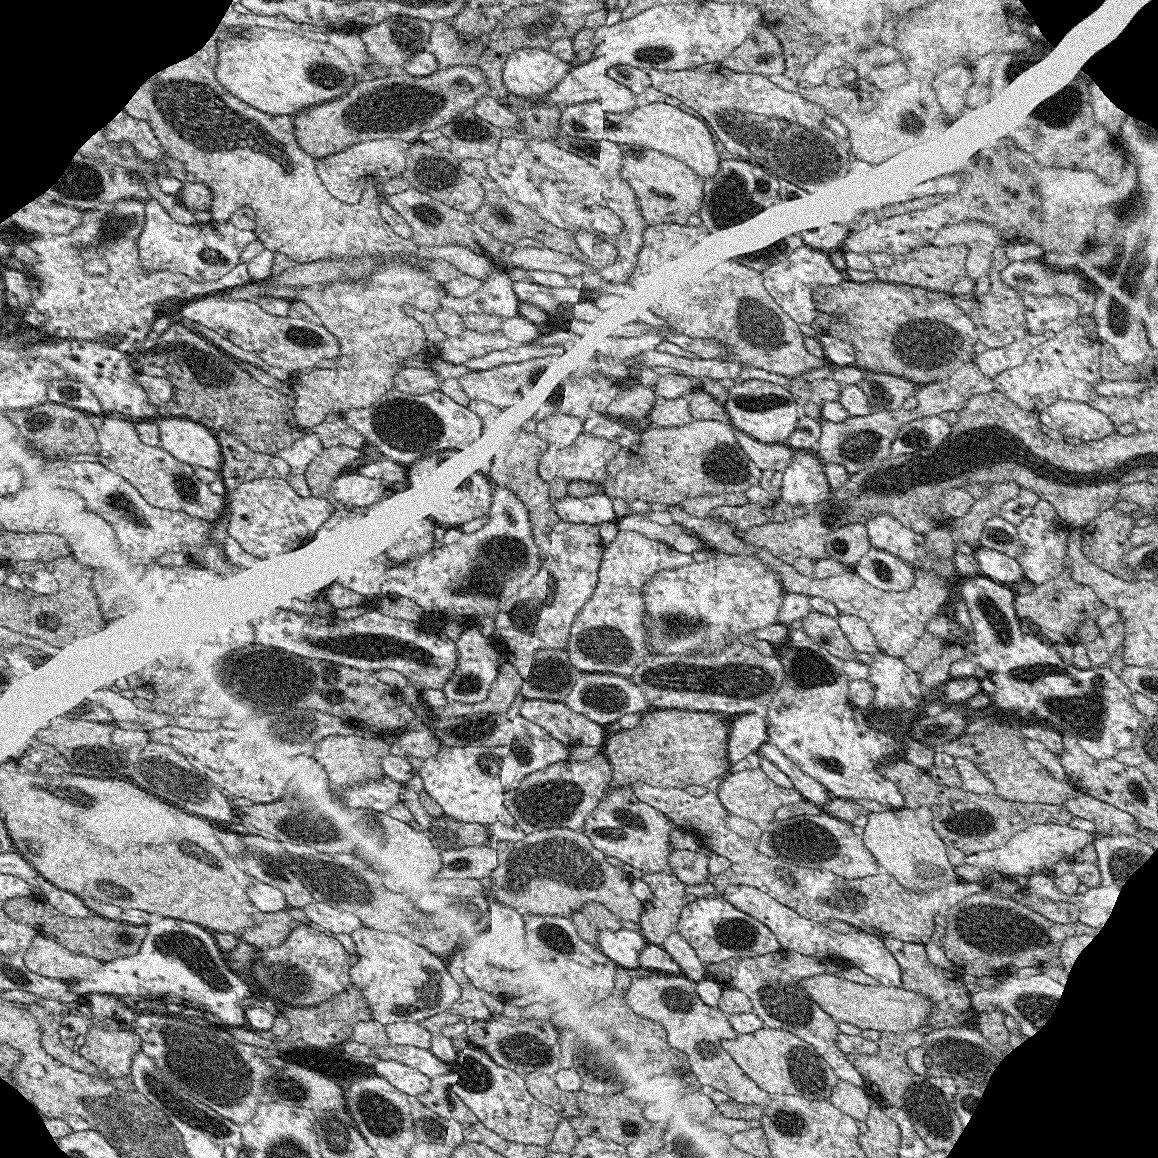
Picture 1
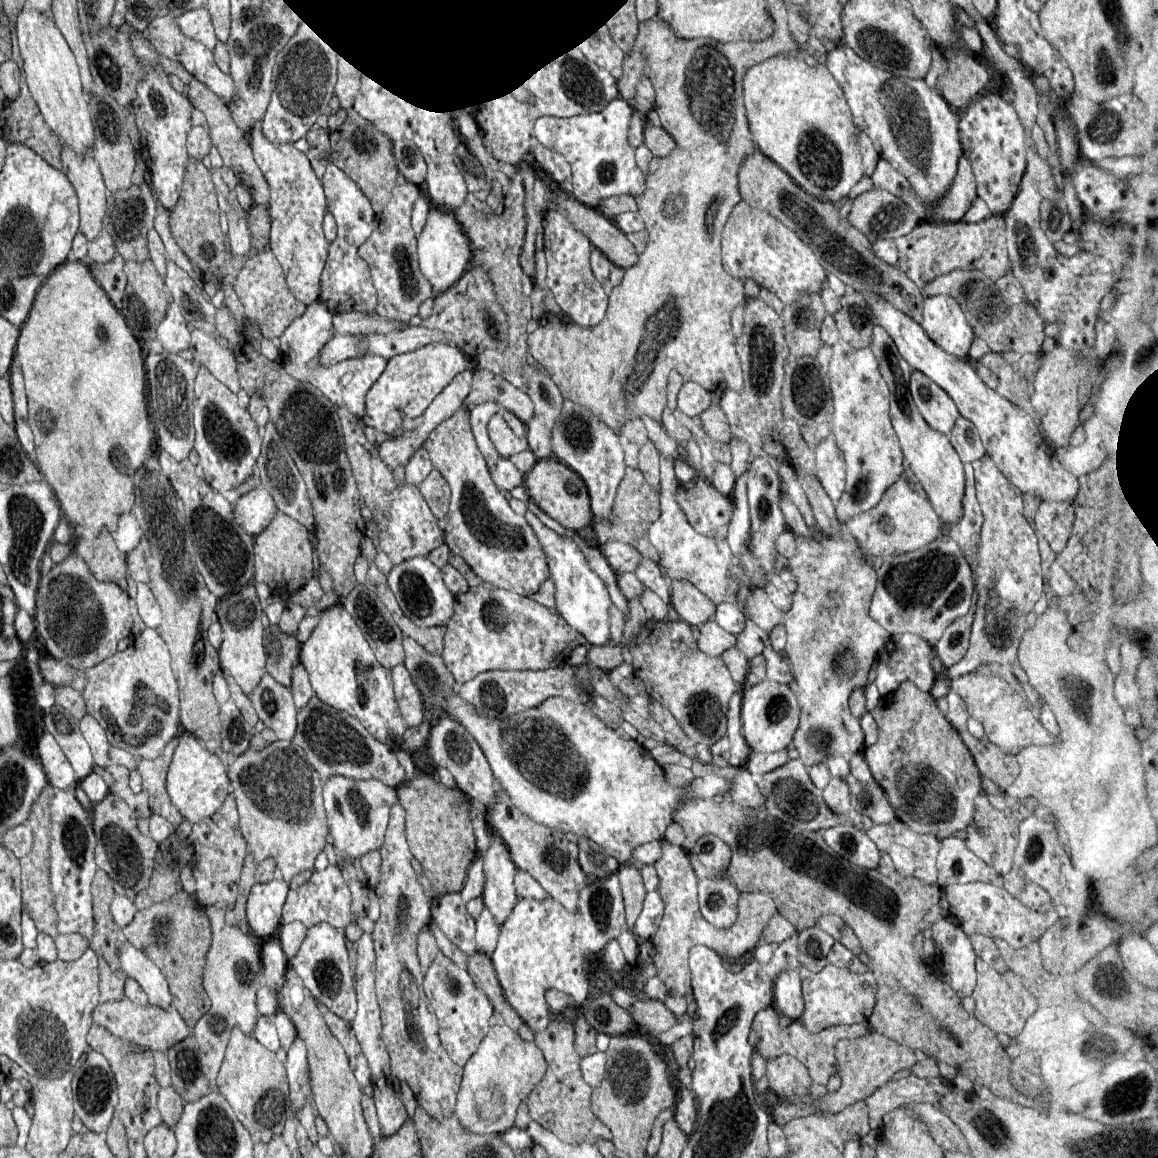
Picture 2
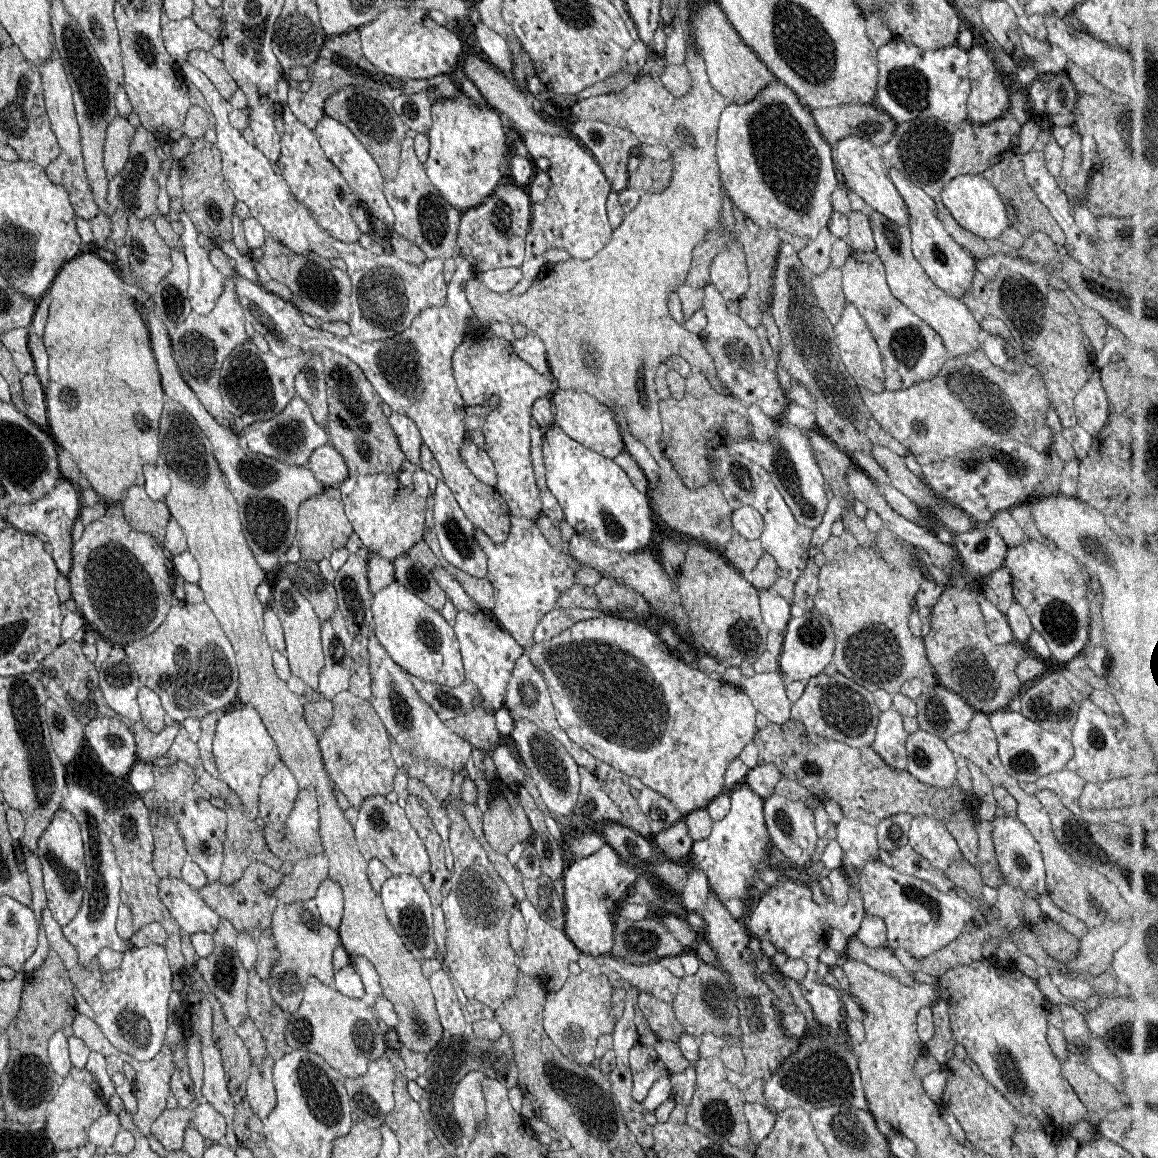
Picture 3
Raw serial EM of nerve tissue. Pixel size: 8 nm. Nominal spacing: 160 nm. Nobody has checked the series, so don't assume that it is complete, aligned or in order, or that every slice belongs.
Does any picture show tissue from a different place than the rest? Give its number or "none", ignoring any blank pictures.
none

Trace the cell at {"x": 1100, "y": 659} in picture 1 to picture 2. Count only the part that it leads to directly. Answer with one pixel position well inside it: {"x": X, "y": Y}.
{"x": 869, "y": 1062}

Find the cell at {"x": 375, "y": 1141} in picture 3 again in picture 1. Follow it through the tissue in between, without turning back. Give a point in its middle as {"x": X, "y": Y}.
{"x": 880, "y": 1142}

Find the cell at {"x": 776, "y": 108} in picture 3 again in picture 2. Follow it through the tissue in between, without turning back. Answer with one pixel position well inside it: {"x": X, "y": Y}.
{"x": 756, "y": 247}

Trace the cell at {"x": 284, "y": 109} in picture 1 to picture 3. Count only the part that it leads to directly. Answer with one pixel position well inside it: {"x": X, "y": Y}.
{"x": 801, "y": 21}

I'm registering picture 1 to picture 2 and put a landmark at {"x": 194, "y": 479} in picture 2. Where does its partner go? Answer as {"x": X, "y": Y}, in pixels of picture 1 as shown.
{"x": 256, "y": 802}

